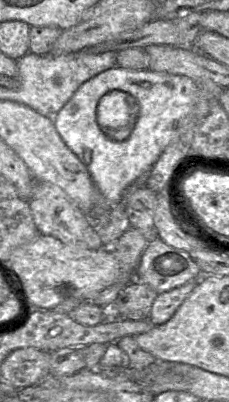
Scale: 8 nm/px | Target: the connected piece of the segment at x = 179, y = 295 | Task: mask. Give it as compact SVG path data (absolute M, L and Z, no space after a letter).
M194 279L167 292L159 293L151 306L148 318L150 322L155 326L168 322L193 291L197 282L198 279Z

